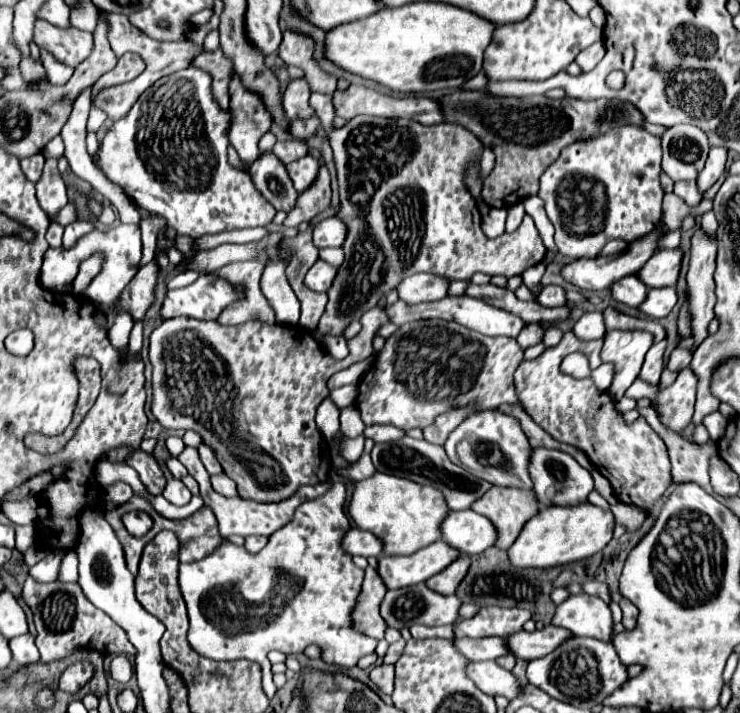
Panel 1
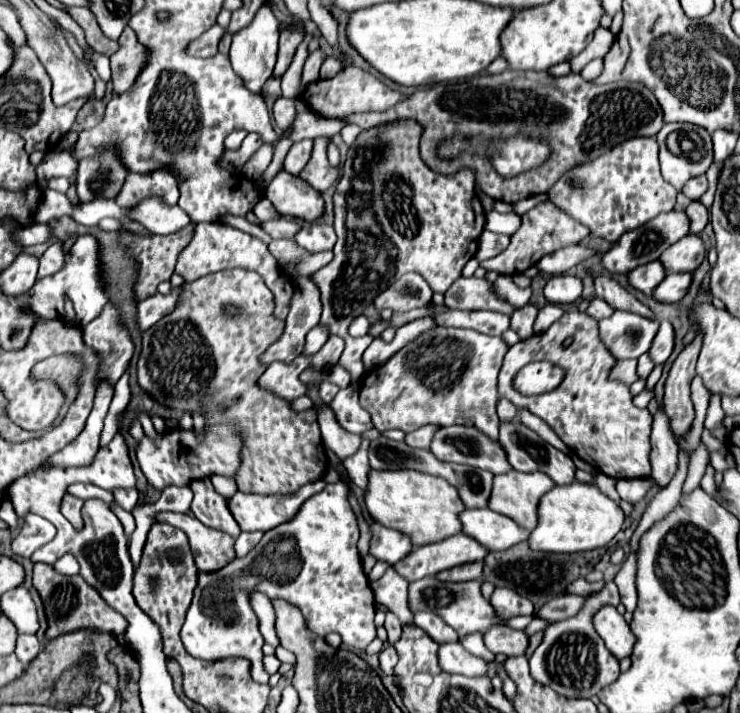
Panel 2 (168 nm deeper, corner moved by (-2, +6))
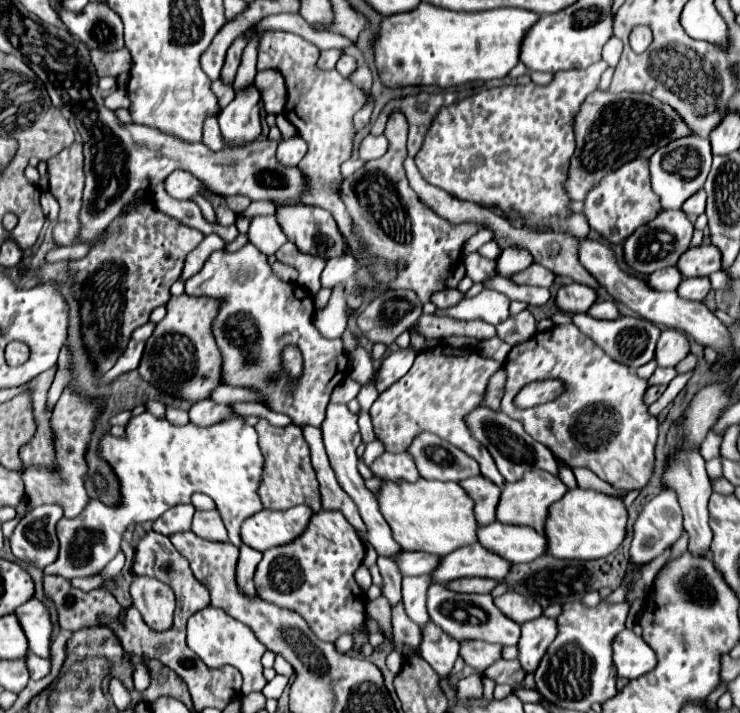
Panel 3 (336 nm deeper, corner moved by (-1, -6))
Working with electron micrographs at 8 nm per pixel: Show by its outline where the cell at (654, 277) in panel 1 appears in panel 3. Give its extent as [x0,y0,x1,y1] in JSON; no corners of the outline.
[677,244,721,278]

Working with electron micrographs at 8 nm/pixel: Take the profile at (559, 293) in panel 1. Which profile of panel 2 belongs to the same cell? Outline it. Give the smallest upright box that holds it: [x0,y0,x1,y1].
[544,274,582,304]

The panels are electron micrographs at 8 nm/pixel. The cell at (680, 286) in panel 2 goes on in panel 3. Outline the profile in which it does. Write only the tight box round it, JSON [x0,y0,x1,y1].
[677,276,711,300]

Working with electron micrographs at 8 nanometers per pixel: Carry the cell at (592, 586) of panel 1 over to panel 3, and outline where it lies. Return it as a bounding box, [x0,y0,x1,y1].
[517,616,557,674]

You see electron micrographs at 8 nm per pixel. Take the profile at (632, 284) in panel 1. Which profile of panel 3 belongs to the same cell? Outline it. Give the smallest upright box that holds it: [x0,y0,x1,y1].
[649,268,683,290]

